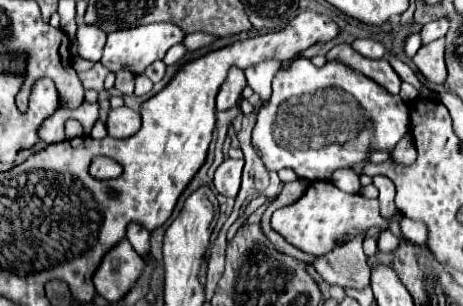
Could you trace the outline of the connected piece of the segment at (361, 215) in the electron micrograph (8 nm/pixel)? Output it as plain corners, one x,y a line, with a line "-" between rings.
327,180
311,182
297,202
275,210
271,216
271,228
275,232
279,232
291,246
313,256
327,254
327,250
335,248
335,238
341,236
351,240
351,234
359,234
371,226
379,226
383,230
389,228
389,222
379,214
379,202
367,200
361,194
347,194

